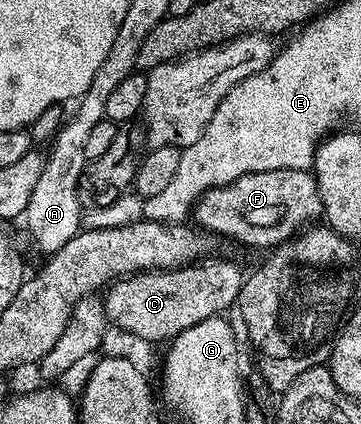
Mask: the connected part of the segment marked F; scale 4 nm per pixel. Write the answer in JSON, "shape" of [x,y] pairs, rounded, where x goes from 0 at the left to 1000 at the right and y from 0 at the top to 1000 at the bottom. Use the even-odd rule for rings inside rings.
{"shape":[[[742,399],[673,413],[634,436],[573,450],[537,493],[532,519],[554,538],[604,561],[648,559],[731,592],[803,568],[895,502],[878,420],[853,399]]]}

